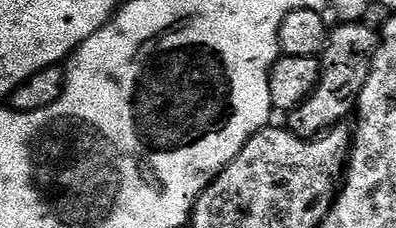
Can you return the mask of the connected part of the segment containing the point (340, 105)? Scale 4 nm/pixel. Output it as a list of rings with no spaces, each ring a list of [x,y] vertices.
[[[367,22],[340,23],[329,30],[324,50],[319,56],[321,65],[318,85],[302,101],[302,105],[287,112],[287,130],[293,131],[299,139],[315,139],[333,127],[339,127],[344,119],[353,114],[356,102],[360,99],[362,85],[366,85],[366,77],[370,73],[370,65],[374,61],[374,53],[380,44],[379,34],[367,27]]]

